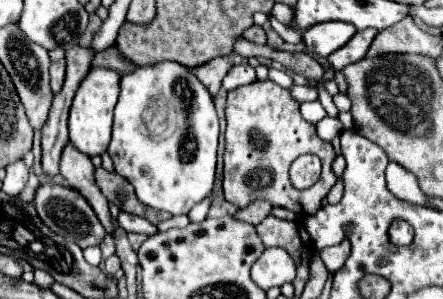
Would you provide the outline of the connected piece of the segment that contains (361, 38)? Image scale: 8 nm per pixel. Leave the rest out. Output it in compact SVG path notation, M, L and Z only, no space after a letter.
M375 28L359 30L343 48L339 48L337 52L333 52L331 56L328 56L328 61L331 62L331 66L333 66L335 70L343 70L345 66L355 64L355 62L359 62L361 58L365 58L367 48L371 46L371 40L373 40L377 34L379 34L379 32L375 32Z

